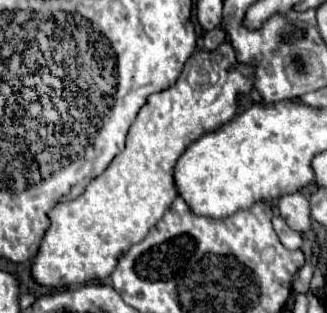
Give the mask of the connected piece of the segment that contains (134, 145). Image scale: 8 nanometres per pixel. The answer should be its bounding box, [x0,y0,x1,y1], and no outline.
[31,43,255,287]

